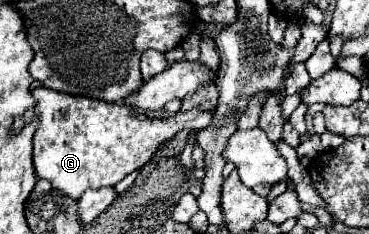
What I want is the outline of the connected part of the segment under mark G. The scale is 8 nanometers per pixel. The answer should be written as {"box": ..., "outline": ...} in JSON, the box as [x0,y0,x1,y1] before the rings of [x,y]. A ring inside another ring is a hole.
{"box":[33,87,213,199],"outline":[[[45,87],[33,89],[33,99],[33,119],[39,121],[33,137],[35,173],[71,199],[79,199],[85,189],[113,187],[125,175],[141,169],[165,139],[183,129],[205,129],[213,117],[213,111],[191,109],[167,119],[153,119],[123,103],[107,103]]]}

